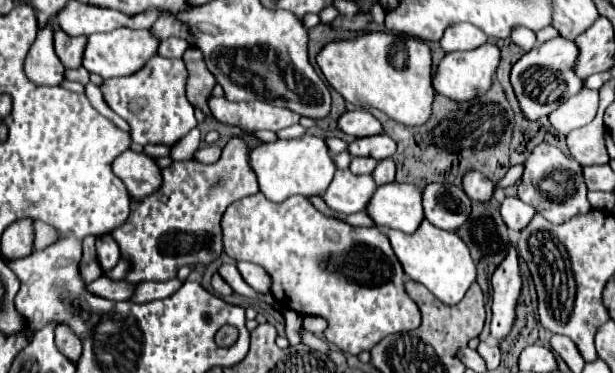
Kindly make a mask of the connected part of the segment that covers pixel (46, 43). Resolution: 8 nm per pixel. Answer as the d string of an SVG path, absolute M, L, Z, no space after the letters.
M46 25L38 31L38 37L26 57L26 75L36 85L62 85L64 65L54 53L52 29Z

